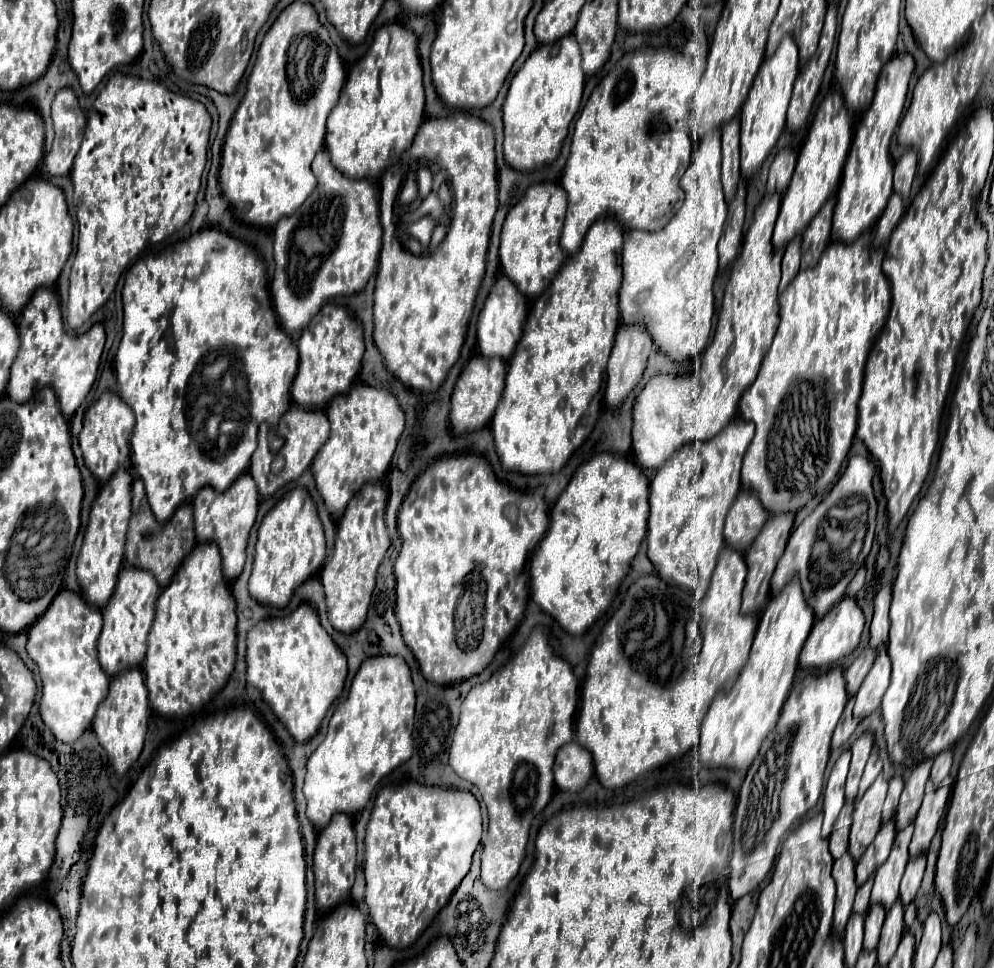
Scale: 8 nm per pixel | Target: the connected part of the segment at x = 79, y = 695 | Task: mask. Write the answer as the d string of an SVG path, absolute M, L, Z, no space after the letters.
M61 591L57 599L49 605L47 613L41 615L29 629L29 641L27 641L27 653L37 663L39 677L41 677L41 703L39 703L39 715L45 723L45 727L53 733L53 737L61 743L73 743L91 727L93 715L99 707L99 703L107 695L109 687L109 675L101 669L97 663L97 639L101 633L101 611L95 607L89 607L85 599L79 593Z

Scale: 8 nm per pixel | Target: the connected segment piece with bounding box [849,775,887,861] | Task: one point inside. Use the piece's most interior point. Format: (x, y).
(867, 816)

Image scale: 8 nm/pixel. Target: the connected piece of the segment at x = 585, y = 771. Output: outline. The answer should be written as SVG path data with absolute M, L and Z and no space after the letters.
M577 741L561 747L555 759L555 785L561 791L581 791L593 775L593 755Z

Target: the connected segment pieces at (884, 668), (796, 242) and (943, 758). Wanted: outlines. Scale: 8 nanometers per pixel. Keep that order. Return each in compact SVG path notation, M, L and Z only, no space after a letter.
M881 651L869 675L865 677L865 683L855 695L855 717L857 719L865 719L881 705L883 693L889 687L889 677L891 677L891 661L887 657L887 651Z
M797 235L785 249L785 255L783 255L783 279L781 279L781 285L779 285L779 293L785 291L785 287L791 283L791 279L797 275L799 271L799 263L801 263L801 237Z
M943 751L935 757L933 761L933 769L931 769L931 781L935 787L939 787L939 783L949 775L951 769L951 761L953 761L953 753L951 751Z

